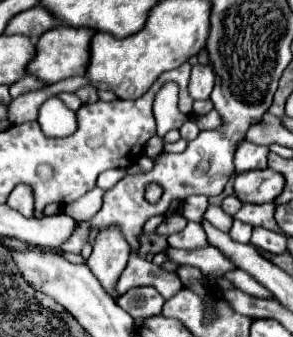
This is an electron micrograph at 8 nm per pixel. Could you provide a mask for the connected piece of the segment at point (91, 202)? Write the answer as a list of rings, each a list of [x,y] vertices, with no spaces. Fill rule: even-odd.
[[[95,186],[75,202],[65,205],[64,213],[76,221],[90,220],[100,210],[104,193],[101,188]]]

